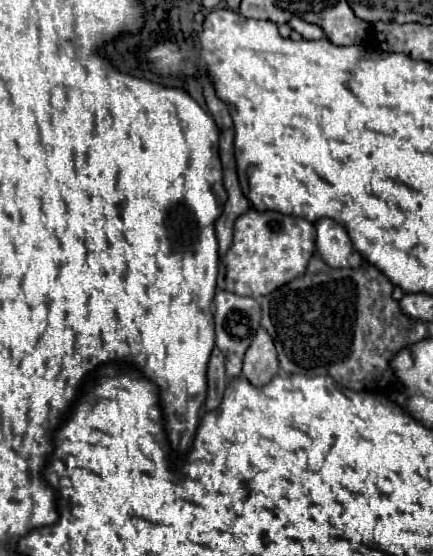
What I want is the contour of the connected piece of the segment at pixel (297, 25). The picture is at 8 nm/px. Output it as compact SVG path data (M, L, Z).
M292 17L292 19L288 21L288 25L290 25L294 31L298 31L298 33L302 35L302 39L316 41L316 39L322 39L322 37L324 37L324 31L322 31L318 25L306 23L306 21L298 19L298 17Z

